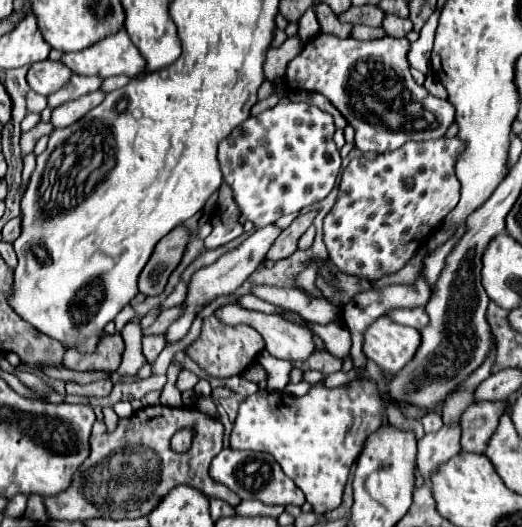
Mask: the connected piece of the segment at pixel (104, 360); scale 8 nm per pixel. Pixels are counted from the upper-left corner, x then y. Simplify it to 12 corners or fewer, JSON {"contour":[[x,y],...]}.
{"contour":[[103,335],[97,351],[65,353],[61,367],[113,375],[121,365],[121,335]]}

